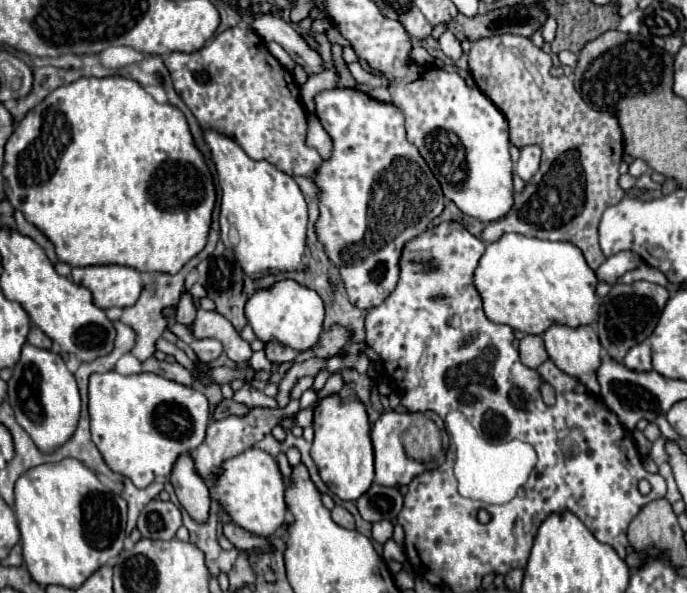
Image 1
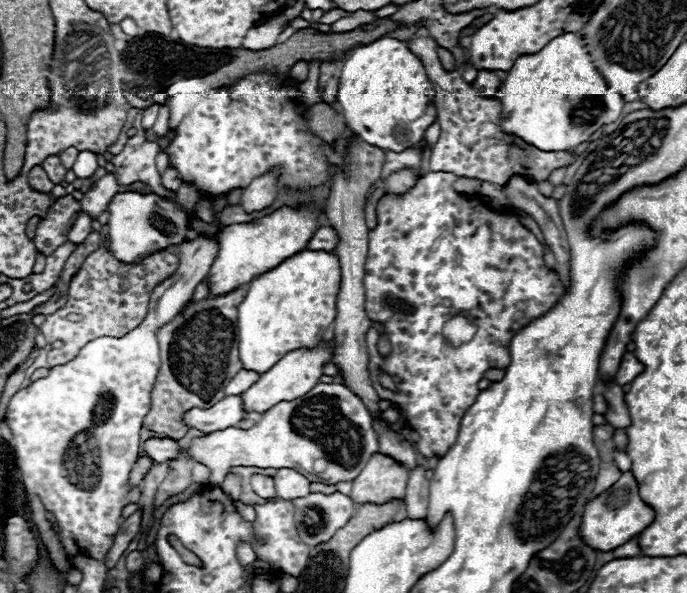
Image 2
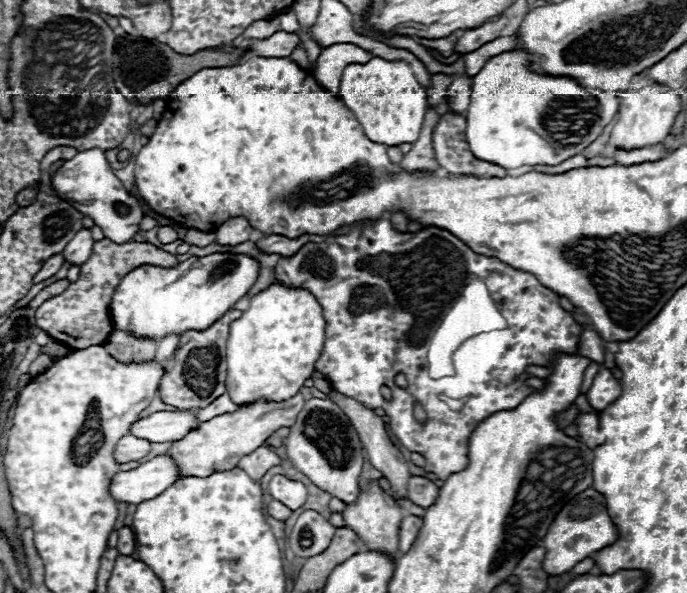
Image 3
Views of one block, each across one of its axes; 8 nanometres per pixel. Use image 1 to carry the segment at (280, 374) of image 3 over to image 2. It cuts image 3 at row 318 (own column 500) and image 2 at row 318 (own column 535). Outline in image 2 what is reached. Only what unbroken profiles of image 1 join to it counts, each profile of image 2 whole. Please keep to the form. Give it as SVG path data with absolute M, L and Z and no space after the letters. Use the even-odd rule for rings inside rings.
M304 250L276 268L256 276L238 308L238 352L244 370L264 374L282 356L300 348L316 348L336 318L340 262L324 250Z

